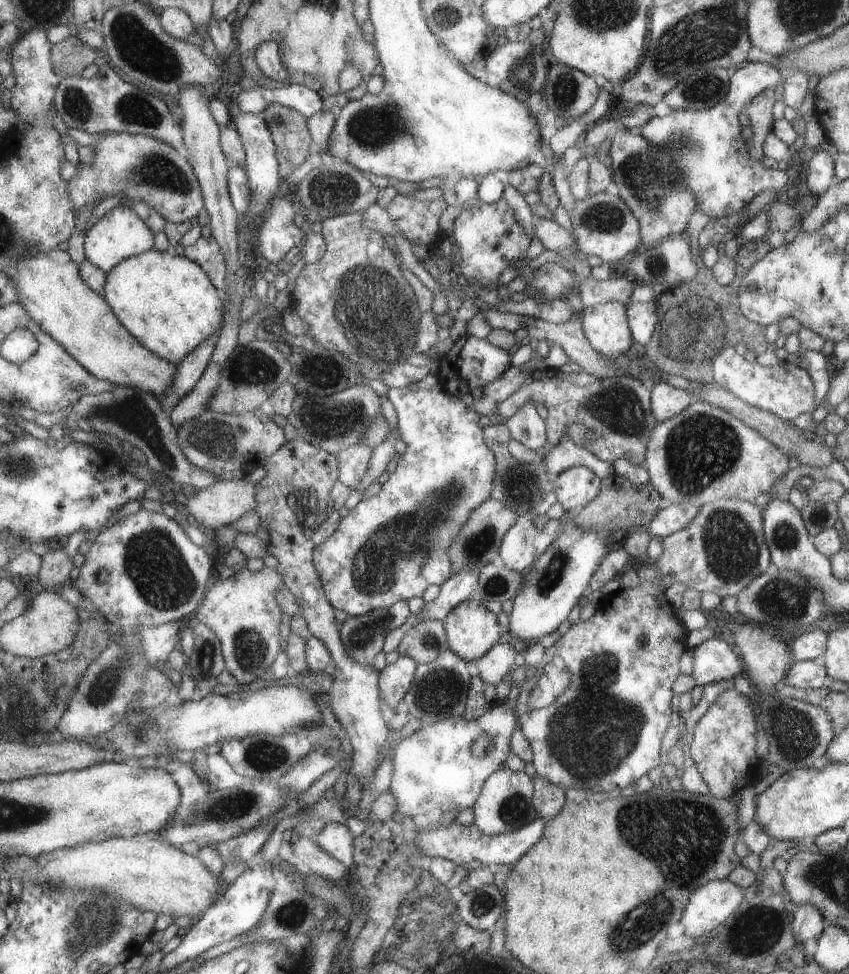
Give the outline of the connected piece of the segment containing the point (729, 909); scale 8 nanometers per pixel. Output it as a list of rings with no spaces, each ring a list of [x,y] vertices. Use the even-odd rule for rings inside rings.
[[[726,878],[706,882],[691,893],[677,924],[689,938],[707,934],[731,916],[741,896],[743,888]]]

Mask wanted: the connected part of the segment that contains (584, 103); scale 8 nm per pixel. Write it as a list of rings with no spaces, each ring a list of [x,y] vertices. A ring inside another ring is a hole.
[[[555,63],[547,66],[545,88],[541,90],[543,107],[562,119],[574,119],[587,112],[597,99],[594,77]]]

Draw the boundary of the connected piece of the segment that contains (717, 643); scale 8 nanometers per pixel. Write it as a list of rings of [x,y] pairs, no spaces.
[[[711,637],[692,649],[691,674],[696,684],[733,679],[743,672],[743,664],[733,645],[720,637]]]

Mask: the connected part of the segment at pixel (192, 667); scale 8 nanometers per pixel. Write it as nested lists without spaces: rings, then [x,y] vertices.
[[[194,621],[192,626],[194,649],[186,658],[185,673],[197,682],[192,698],[197,701],[213,693],[213,680],[226,670],[226,662],[217,634],[207,624]]]

